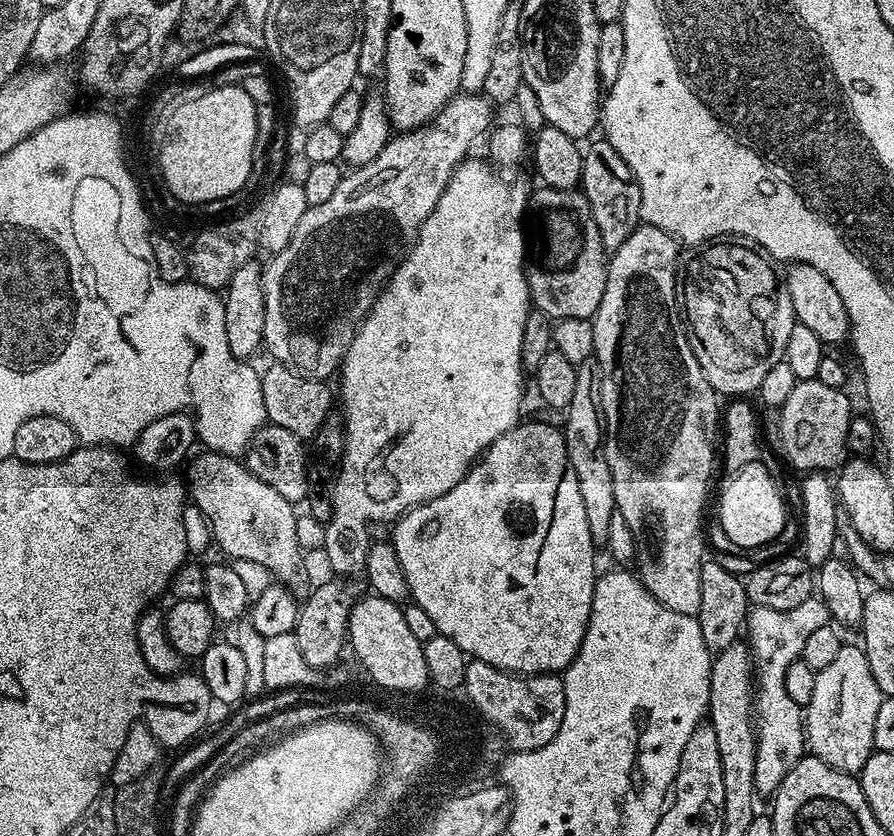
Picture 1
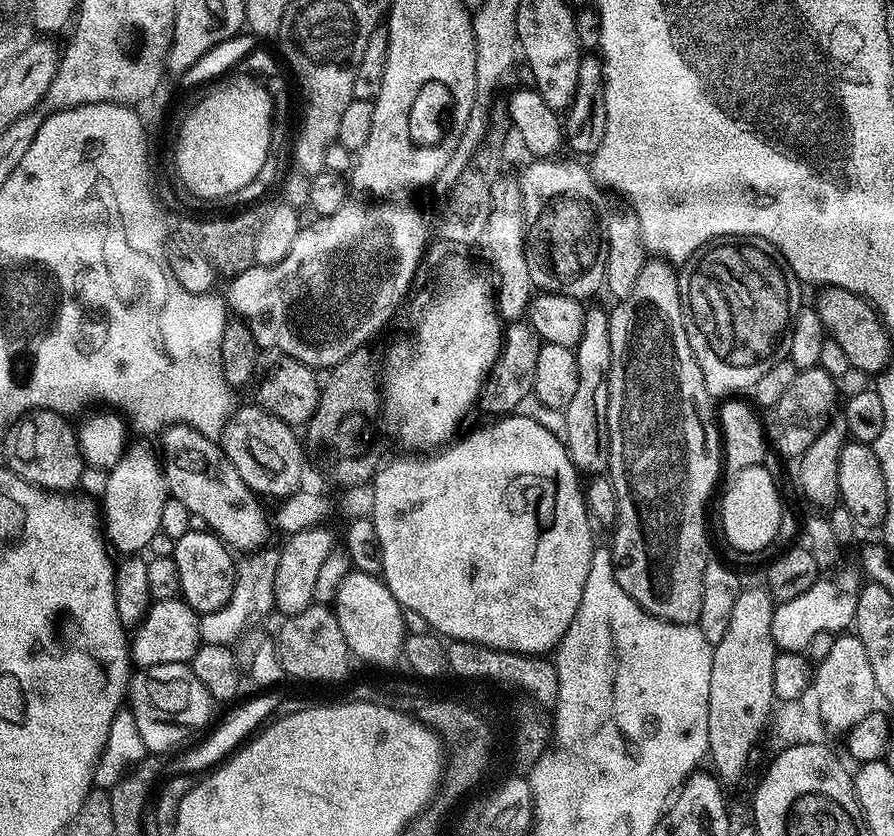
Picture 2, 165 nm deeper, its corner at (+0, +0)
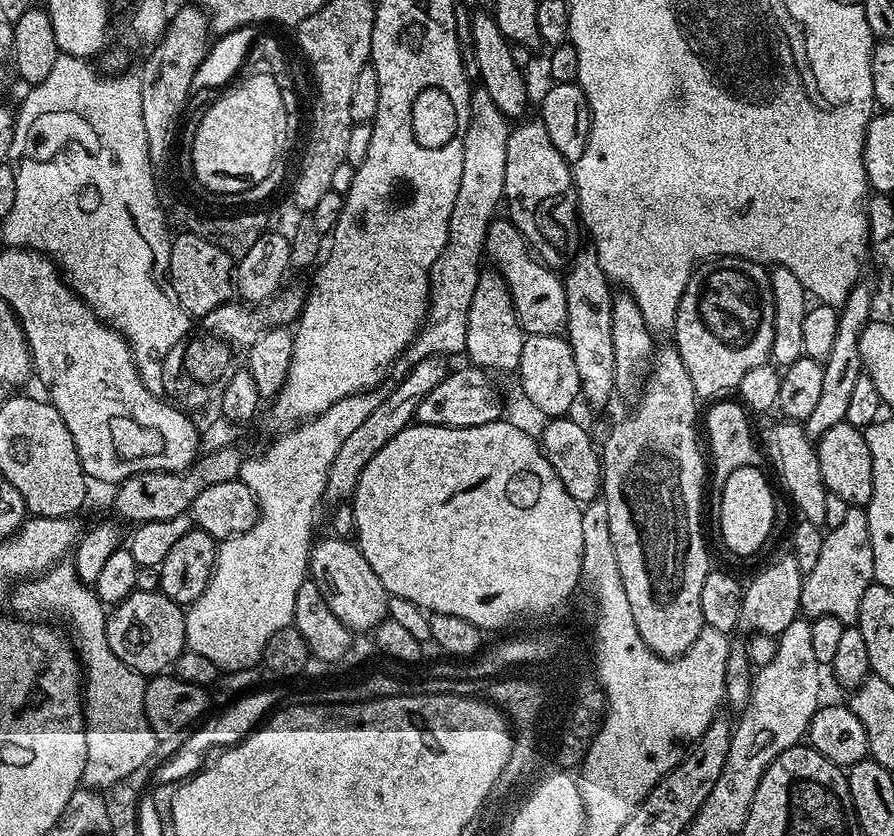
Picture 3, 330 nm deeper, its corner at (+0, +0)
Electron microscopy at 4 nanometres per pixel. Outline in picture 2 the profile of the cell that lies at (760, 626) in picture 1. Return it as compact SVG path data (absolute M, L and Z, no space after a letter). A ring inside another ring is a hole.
M844 568L837 576L821 575L820 579L814 582L814 586L806 590L806 594L798 594L798 598L777 603L772 623L772 637L779 651L804 652L817 634L840 634L853 627L858 610L858 594L862 587L861 573L856 568L855 570Z

